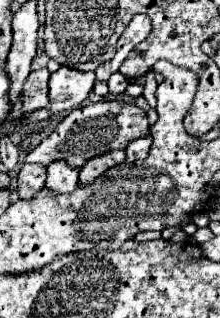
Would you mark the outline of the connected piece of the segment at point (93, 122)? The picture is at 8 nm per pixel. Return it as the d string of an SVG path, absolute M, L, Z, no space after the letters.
M116 99L88 103L84 107L74 109L56 127L56 131L48 139L44 139L34 151L30 151L26 155L26 163L48 165L54 159L66 159L70 165L82 167L82 163L86 163L86 159L90 159L94 155L102 155L104 151L112 151L112 149L126 149L132 139L146 135L148 129L150 129L150 123L148 123L146 111L136 105L116 101Z

